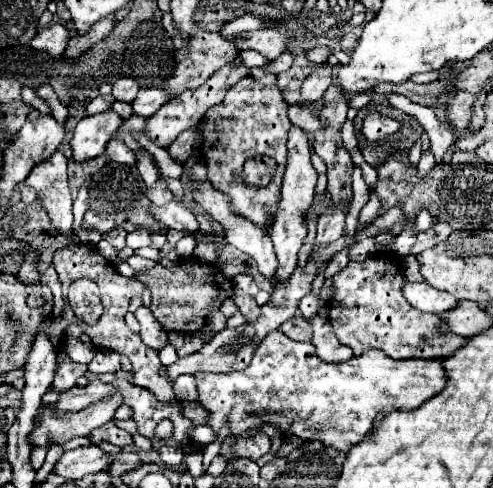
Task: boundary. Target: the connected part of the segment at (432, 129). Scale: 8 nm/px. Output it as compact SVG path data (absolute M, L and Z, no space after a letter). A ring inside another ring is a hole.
M386 94L386 100L388 100L394 108L398 108L398 110L414 116L416 120L420 120L420 124L424 126L424 130L426 130L426 134L428 134L428 138L430 138L430 144L432 144L430 150L432 150L432 154L434 154L434 158L436 158L436 164L442 162L444 152L454 144L452 130L438 120L431 108L418 106L418 104L414 104L414 102L410 102L406 96Z

